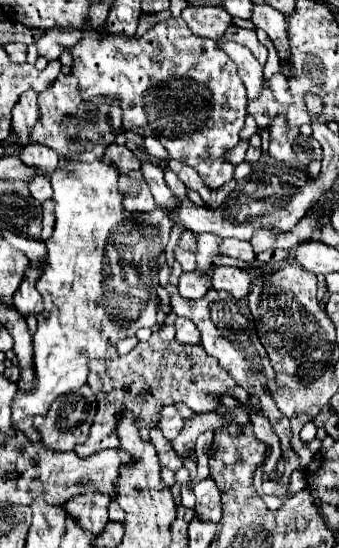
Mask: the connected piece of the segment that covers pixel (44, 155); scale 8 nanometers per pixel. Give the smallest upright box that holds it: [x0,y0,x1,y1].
[20,143,60,173]

